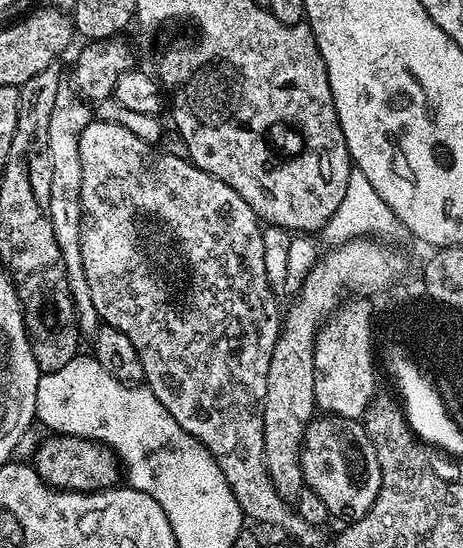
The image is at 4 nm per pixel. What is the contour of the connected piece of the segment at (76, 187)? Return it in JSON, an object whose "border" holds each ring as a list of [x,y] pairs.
{"border":[[[63,86],[56,94],[56,107],[48,122],[49,154],[52,155],[52,185],[49,190],[49,217],[61,258],[65,264],[69,280],[69,292],[73,298],[74,312],[77,314],[78,329],[81,335],[92,336],[98,331],[101,320],[93,305],[91,290],[84,274],[82,250],[82,188],[83,167],[80,166],[80,136],[85,126],[94,118],[89,103],[83,102],[70,86]]]}

